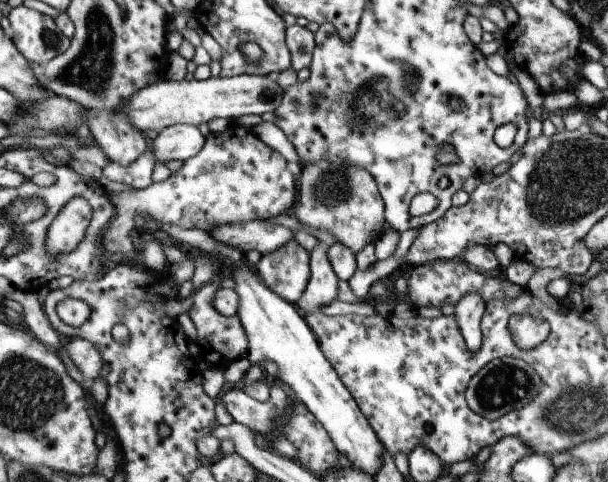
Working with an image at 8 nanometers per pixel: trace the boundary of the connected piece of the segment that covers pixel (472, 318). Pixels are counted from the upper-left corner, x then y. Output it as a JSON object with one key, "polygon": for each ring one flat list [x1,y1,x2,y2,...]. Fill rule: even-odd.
{"polygon":[[471,293,455,306,455,316,459,328,472,353,476,353,483,342,482,320,486,305,481,294]]}

